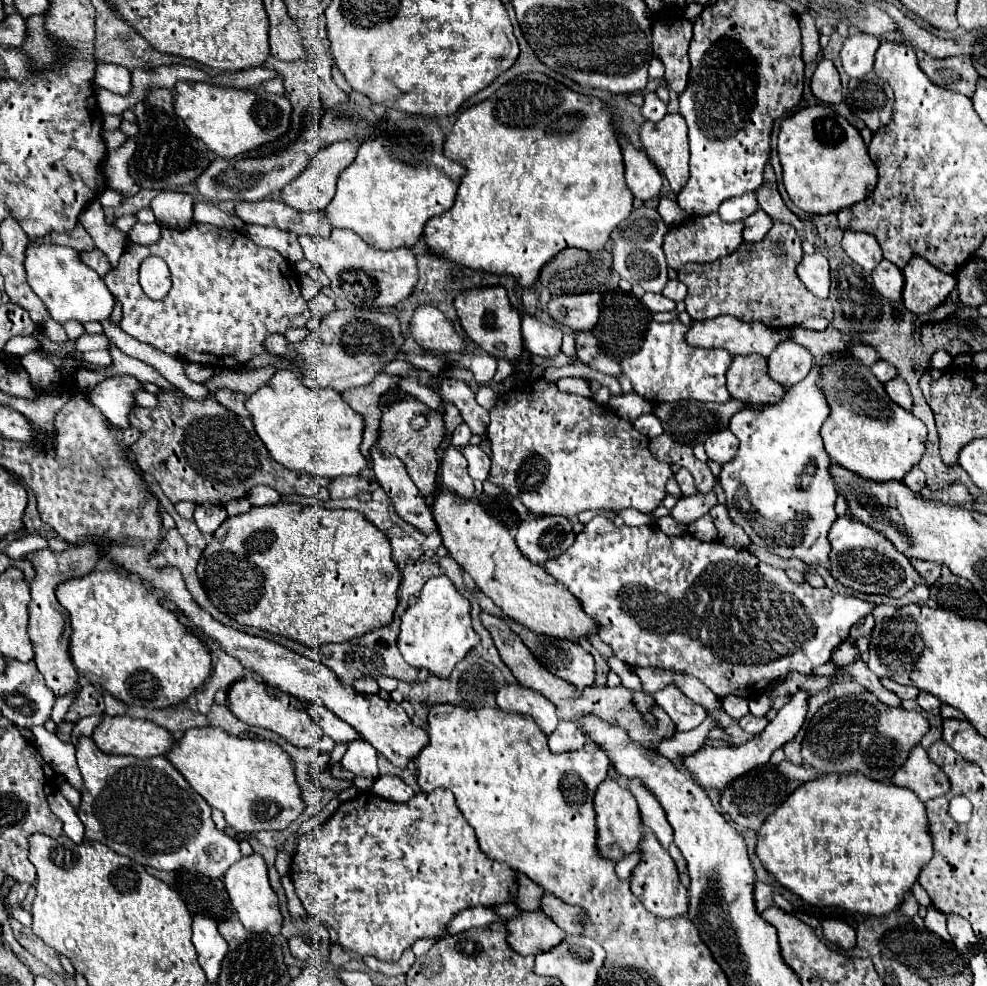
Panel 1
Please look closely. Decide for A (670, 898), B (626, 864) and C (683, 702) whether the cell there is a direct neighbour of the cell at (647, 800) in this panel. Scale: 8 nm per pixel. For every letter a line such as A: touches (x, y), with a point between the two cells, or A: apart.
A: touches (656, 838)
B: apart
C: apart

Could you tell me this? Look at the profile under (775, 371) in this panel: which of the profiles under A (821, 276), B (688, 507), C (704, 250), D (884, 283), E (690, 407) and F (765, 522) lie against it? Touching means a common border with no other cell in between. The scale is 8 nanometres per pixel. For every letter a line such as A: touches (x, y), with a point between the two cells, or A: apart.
A: apart
B: apart
C: apart
D: apart
E: apart
F: touches (803, 377)

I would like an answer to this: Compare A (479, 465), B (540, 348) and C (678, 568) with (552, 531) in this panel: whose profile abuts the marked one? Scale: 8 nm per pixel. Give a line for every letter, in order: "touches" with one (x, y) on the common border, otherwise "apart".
A: apart
B: apart
C: touches (562, 552)

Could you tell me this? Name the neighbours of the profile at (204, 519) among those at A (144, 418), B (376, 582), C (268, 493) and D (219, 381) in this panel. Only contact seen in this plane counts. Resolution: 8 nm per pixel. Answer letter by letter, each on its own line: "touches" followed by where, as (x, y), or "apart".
A: touches (210, 503)
B: touches (218, 526)
C: apart
D: apart

